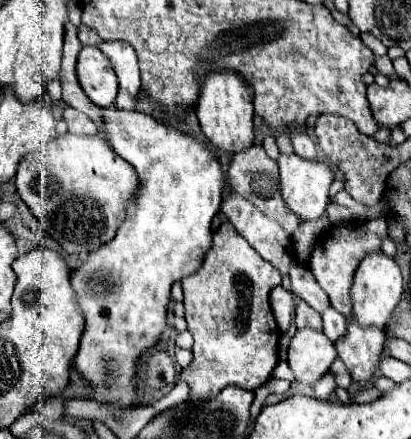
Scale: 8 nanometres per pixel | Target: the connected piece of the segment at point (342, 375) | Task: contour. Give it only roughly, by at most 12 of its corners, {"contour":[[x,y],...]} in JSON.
{"contour":[[341,359],[331,365],[337,387],[349,389],[353,379]]}

